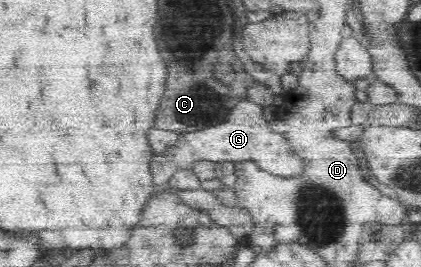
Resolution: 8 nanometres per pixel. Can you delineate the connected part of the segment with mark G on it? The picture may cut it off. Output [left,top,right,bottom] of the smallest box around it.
[149,97,303,189]

